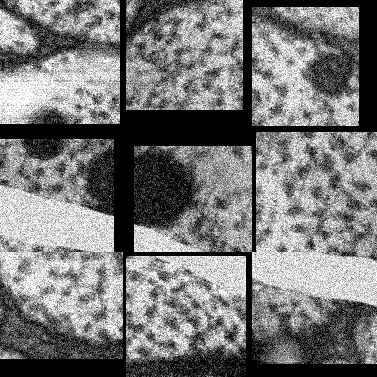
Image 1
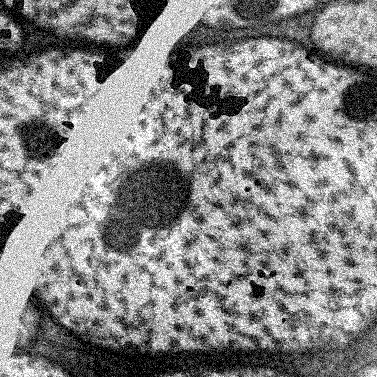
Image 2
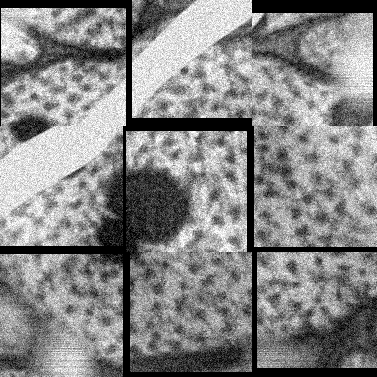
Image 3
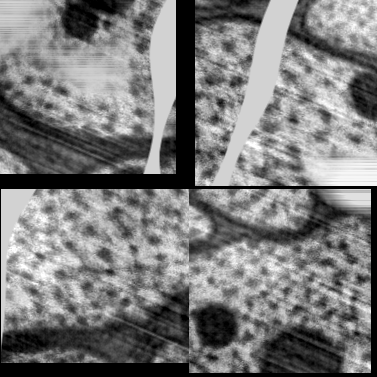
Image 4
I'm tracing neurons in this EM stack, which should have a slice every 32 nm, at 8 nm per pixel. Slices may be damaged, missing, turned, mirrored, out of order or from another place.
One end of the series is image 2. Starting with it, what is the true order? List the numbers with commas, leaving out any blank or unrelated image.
2, 4, 3, 1

